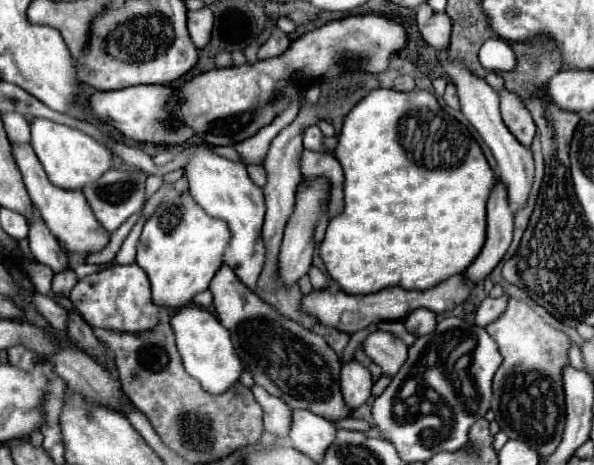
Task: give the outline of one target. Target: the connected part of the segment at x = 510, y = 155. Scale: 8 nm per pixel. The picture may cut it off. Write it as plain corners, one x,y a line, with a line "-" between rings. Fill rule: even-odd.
438,52
438,58
440,58
442,66
446,68
446,72
450,74
450,80
456,84
460,106
462,106
462,114
468,118
468,122
478,130
478,134
482,136
482,140
492,150
492,154
494,154
494,158
498,162
500,180
502,180
502,184
506,186
506,192
508,192
508,204
512,206
514,212
518,212
520,208
526,206
526,200
528,200
528,194
530,194
532,182
534,182
532,152
528,152
528,148
520,146
520,142
504,126
504,122
500,118
500,108
498,108
498,102
500,102
498,92
494,88
490,88
486,84
486,80
470,74
462,64
450,62
448,60
448,52

